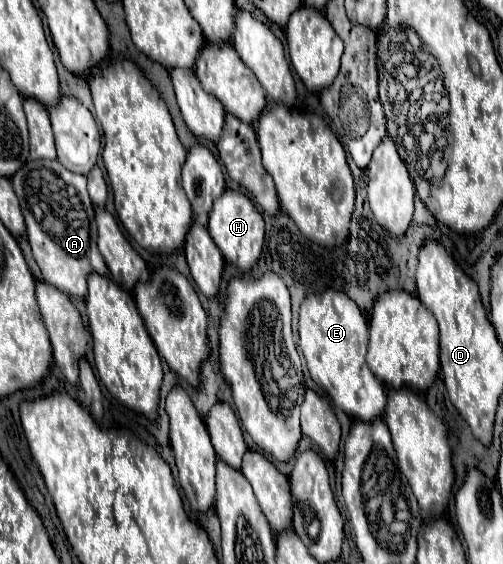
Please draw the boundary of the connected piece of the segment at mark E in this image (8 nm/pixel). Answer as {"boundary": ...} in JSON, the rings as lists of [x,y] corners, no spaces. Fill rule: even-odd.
{"boundary":[[[324,289],[322,293],[308,295],[300,305],[300,349],[306,357],[310,375],[322,387],[334,405],[362,421],[382,417],[386,407],[386,393],[382,383],[370,373],[366,365],[368,320],[360,307],[342,291]]]}

